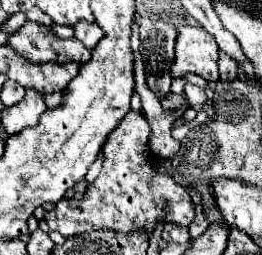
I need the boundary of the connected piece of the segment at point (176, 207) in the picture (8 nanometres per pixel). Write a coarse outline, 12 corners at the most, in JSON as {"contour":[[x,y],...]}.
{"contour":[[129,111],[103,145],[85,197],[43,219],[75,237],[95,229],[187,227],[185,187],[157,171],[151,129]]}

